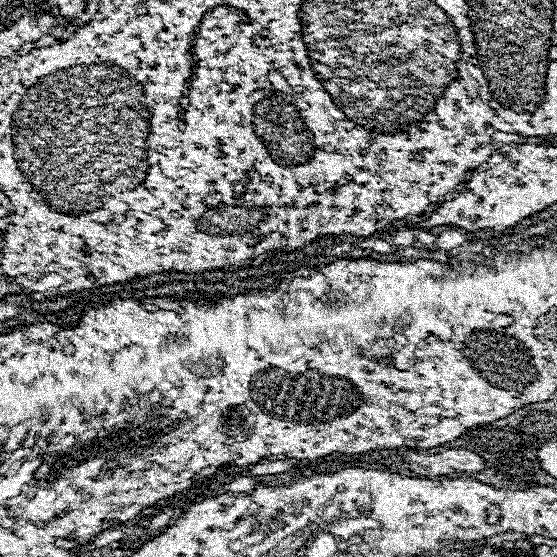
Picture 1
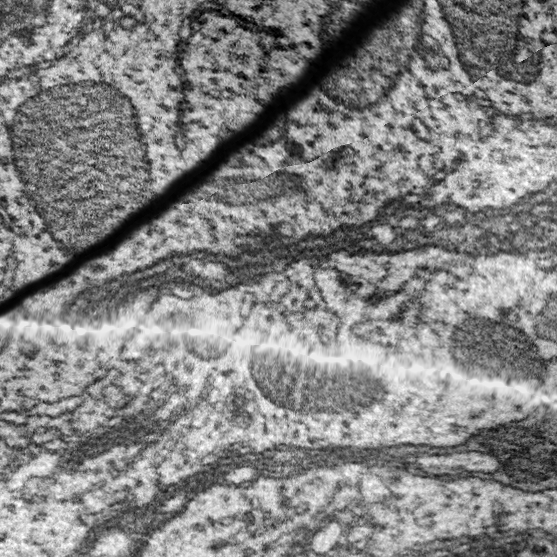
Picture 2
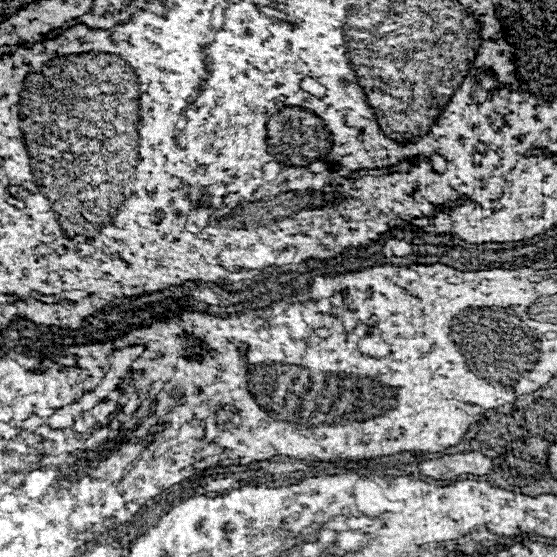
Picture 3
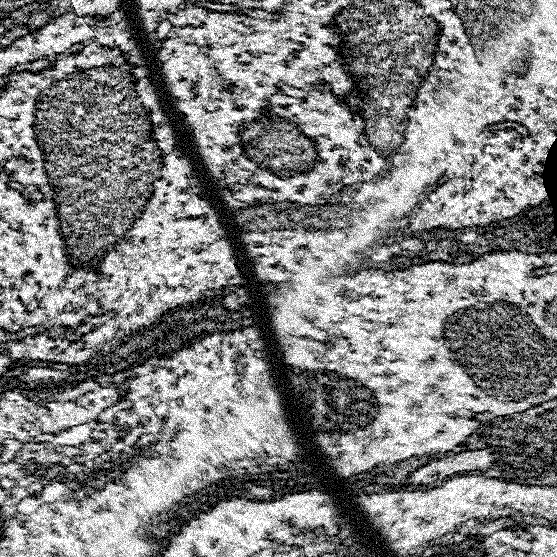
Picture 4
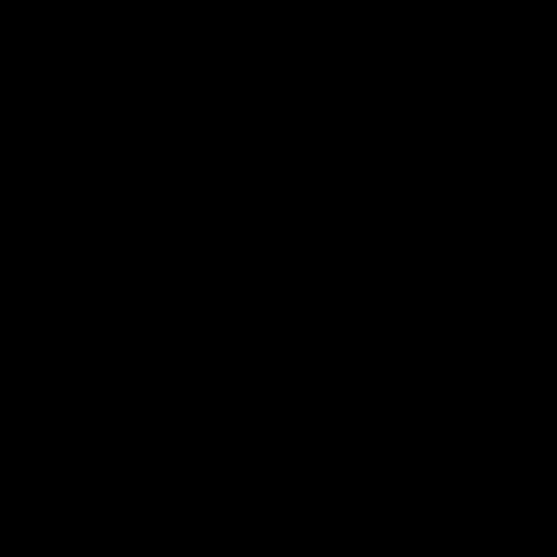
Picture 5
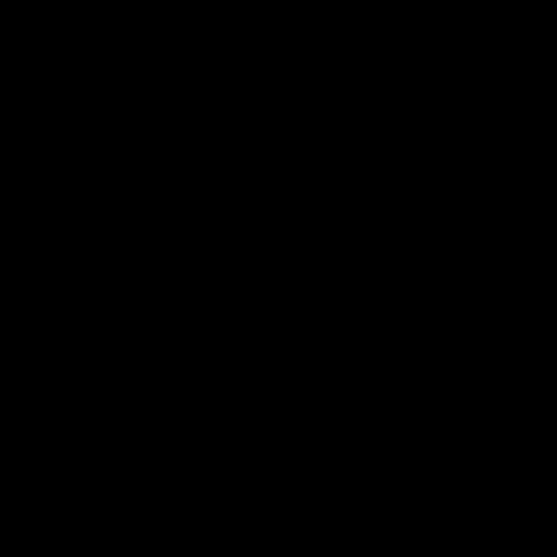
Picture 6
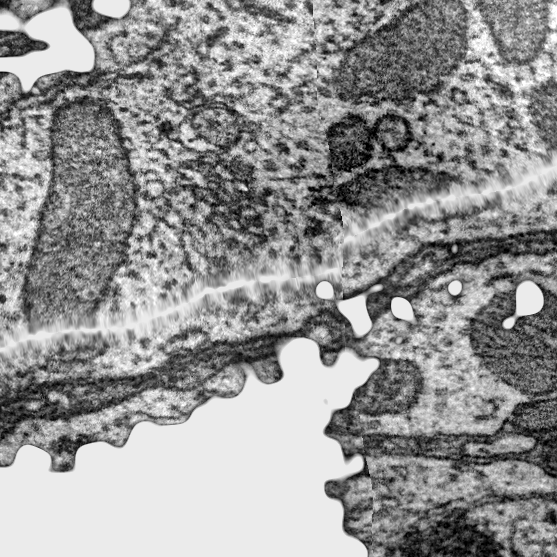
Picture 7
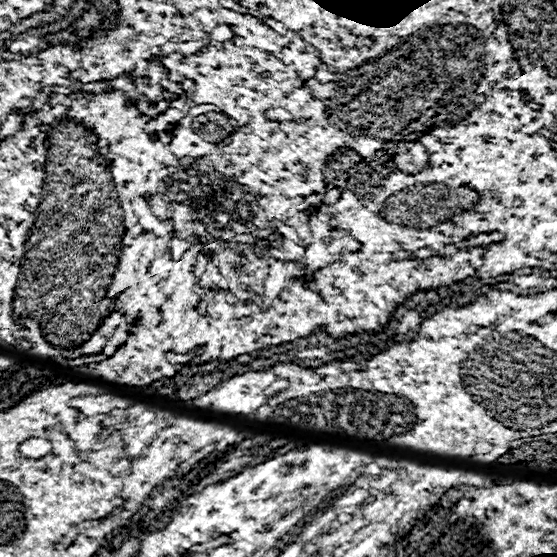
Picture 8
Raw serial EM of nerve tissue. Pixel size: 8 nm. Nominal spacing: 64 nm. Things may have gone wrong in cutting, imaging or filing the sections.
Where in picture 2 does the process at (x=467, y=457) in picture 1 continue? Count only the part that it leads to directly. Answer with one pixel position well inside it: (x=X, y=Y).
(x=457, y=463)

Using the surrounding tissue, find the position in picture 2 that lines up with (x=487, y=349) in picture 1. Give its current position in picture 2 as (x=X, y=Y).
(x=481, y=349)

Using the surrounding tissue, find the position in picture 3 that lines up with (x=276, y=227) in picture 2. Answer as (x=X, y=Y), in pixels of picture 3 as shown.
(x=273, y=245)

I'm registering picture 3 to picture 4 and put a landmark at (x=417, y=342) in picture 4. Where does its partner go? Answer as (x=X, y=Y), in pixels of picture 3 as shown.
(x=432, y=338)

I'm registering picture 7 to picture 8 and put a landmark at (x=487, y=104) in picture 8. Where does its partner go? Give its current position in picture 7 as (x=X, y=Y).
(x=457, y=85)

